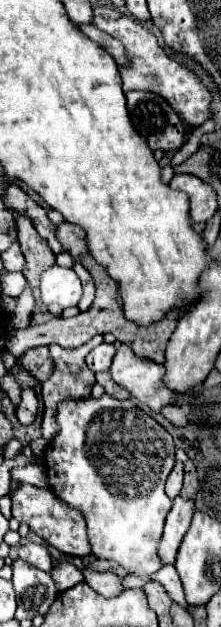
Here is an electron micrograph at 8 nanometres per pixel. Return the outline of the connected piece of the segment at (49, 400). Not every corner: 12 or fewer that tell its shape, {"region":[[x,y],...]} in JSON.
{"region":[[102,336],[68,350],[54,348],[56,370],[42,386],[42,436],[56,436],[54,416],[62,400],[82,400],[96,384],[86,354]]}

